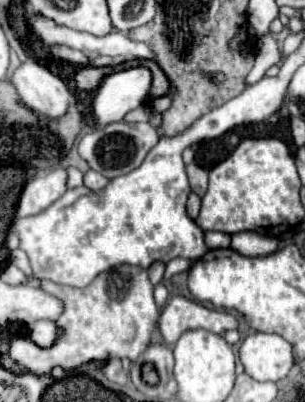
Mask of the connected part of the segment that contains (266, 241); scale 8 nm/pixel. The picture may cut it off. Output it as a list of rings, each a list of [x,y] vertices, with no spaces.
[[[243,231],[243,233],[235,233],[233,241],[231,241],[231,249],[235,249],[237,253],[245,255],[245,257],[261,257],[261,255],[269,255],[273,251],[277,251],[279,241],[275,237],[265,237],[253,231]]]

